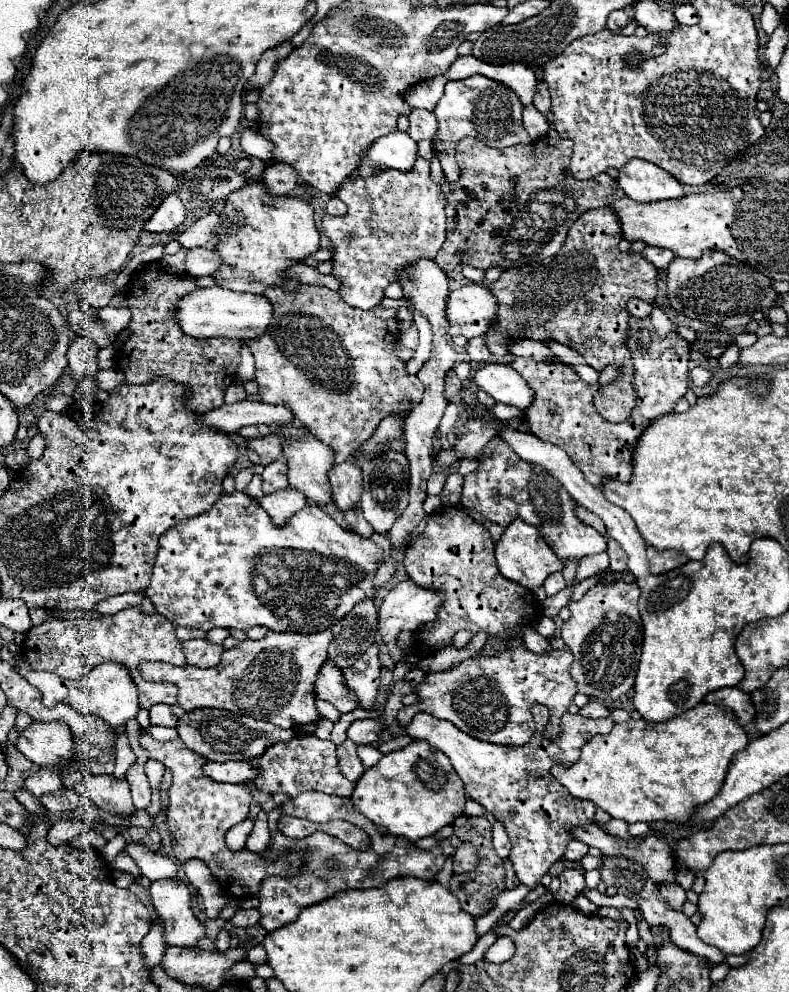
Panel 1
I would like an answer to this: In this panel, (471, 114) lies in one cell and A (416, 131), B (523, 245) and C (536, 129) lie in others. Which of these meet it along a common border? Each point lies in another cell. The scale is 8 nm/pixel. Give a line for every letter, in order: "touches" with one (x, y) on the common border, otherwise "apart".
A: touches (437, 122)
B: touches (485, 144)
C: touches (523, 125)

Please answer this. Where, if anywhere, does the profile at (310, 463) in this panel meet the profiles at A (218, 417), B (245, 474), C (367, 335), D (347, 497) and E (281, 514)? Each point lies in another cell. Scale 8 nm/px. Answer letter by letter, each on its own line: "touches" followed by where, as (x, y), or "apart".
A: touches (282, 423)
B: apart
C: touches (318, 439)
D: touches (330, 483)
E: touches (300, 491)

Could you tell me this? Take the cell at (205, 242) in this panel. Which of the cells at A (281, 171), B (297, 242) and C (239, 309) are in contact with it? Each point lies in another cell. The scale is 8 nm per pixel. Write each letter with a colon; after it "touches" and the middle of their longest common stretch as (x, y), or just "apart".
A: apart
B: touches (215, 231)
C: apart

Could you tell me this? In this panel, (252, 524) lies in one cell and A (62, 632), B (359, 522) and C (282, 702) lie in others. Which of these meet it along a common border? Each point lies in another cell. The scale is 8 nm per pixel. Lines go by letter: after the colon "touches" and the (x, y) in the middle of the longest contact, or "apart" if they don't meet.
A: touches (166, 617)
B: touches (358, 534)
C: touches (298, 632)

